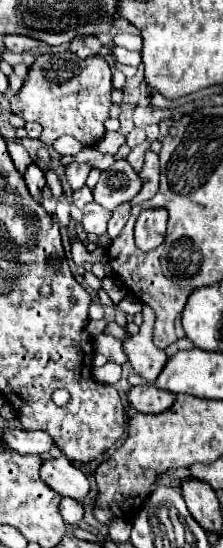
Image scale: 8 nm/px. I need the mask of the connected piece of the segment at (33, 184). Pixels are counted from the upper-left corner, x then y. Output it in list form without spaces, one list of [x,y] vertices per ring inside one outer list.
[[[31,164],[31,166],[27,168],[27,172],[25,172],[25,184],[27,184],[31,196],[33,196],[37,202],[41,202],[41,192],[43,192],[43,188],[47,186],[47,180],[45,180],[43,170],[41,170],[37,164]]]

